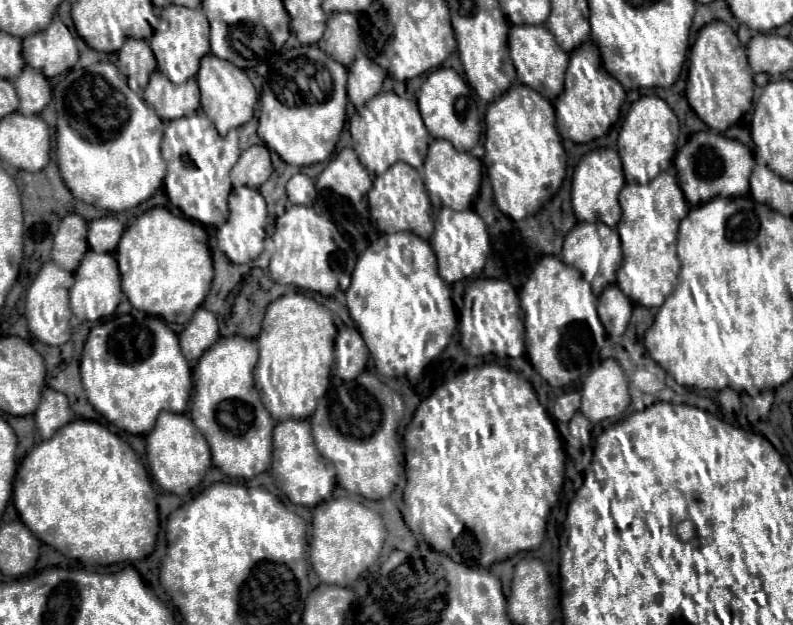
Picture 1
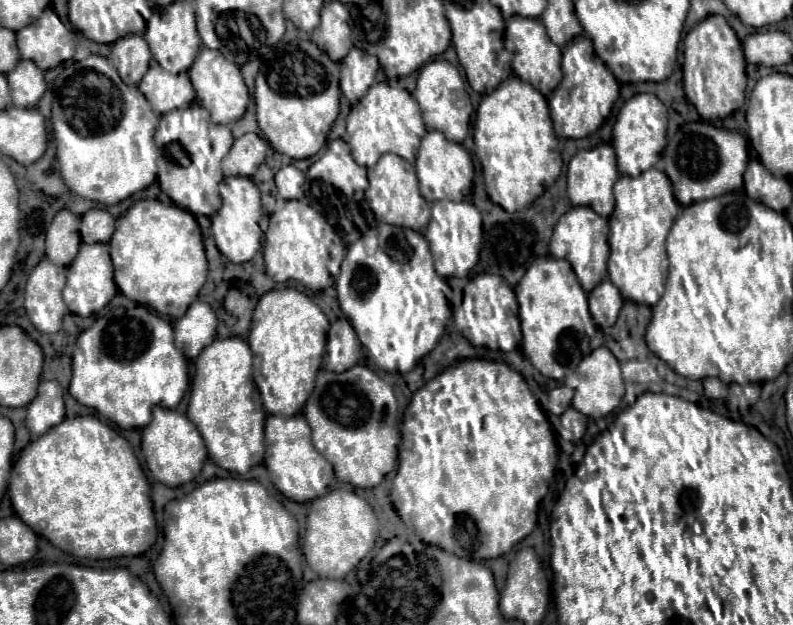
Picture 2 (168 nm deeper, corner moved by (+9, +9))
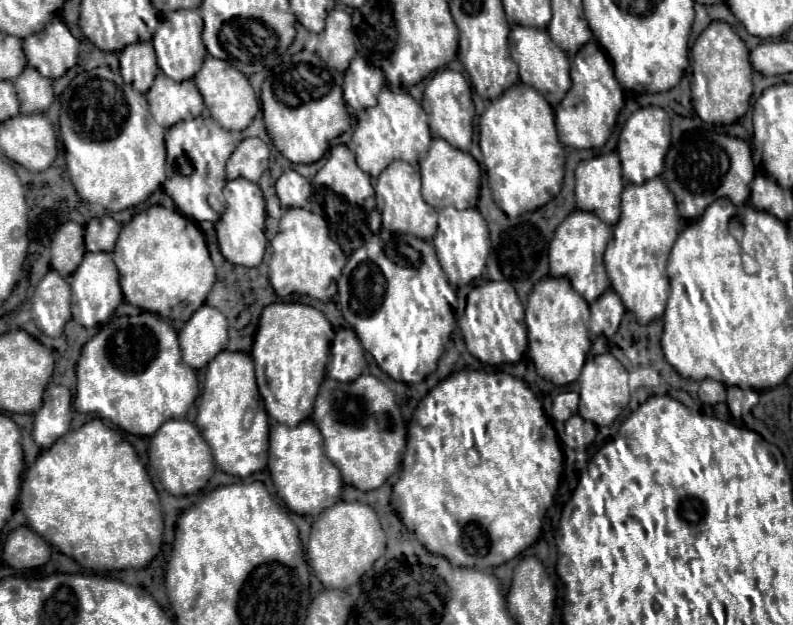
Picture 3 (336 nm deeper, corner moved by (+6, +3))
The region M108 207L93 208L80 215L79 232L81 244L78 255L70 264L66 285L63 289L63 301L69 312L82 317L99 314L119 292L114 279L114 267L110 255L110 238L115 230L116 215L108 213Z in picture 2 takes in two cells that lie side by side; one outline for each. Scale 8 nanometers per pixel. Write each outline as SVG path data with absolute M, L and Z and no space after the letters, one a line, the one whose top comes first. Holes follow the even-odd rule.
M108 207L93 208L80 215L79 232L81 242L87 244L109 244L115 230L116 215L108 213Z
M81 242L78 255L67 270L66 285L63 289L63 301L69 312L82 317L99 314L119 292L114 279L114 267L111 261L109 244L87 244Z

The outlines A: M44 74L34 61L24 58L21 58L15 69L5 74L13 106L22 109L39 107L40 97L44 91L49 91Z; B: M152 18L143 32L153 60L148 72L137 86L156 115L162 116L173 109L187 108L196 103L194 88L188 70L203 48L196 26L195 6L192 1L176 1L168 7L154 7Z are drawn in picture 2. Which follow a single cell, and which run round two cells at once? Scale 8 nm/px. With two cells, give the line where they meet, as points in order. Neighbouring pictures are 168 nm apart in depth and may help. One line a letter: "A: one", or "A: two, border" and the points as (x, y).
A: one
B: two, border (153, 60), (172, 73), (187, 72)

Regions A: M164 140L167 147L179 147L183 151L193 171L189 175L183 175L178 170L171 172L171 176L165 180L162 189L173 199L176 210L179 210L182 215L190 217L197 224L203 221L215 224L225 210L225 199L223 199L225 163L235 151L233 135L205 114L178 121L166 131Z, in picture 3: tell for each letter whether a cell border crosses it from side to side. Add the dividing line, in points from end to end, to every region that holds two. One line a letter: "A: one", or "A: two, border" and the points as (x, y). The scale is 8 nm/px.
A: one

